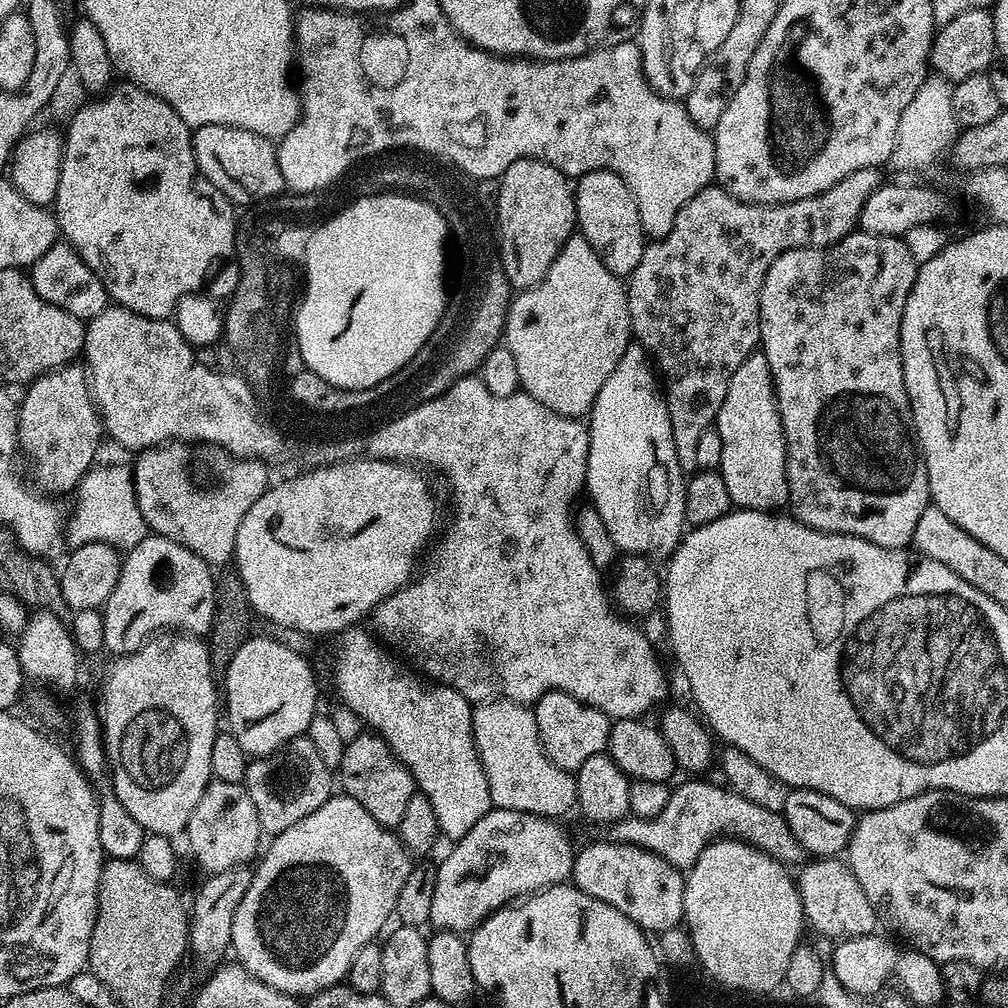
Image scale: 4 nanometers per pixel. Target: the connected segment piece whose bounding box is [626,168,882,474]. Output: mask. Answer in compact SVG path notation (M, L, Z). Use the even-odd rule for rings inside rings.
M880 168L854 170L854 174L842 178L842 182L830 186L830 190L826 190L822 194L814 194L810 198L802 198L785 204L747 204L744 200L734 198L724 188L709 186L698 194L694 194L694 198L690 198L690 202L686 202L686 206L682 206L682 210L678 210L670 234L666 234L661 240L645 243L642 262L638 262L638 266L634 266L632 275L626 280L632 335L635 343L643 348L658 365L658 372L662 377L662 388L668 402L670 426L674 438L674 454L678 454L678 466L681 472L691 474L697 471L698 441L702 439L702 430L715 425L718 410L726 398L726 386L730 386L730 378L734 378L734 370L738 370L738 366L742 366L742 362L746 362L746 358L757 351L760 344L760 295L764 279L772 263L782 253L789 252L791 248L826 248L829 244L837 244L843 236L851 234L859 225L862 206L866 206L866 198L870 198L870 194L874 194L874 190L882 183L880 174L882 174Z

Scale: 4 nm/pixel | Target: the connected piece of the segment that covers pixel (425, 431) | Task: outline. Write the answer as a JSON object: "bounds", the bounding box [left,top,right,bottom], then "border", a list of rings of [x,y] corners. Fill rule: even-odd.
{"bounds":[367,374,668,721],"border":[[[473,374],[463,376],[441,396],[426,401],[420,411],[403,417],[403,420],[392,424],[392,427],[386,428],[379,435],[369,435],[367,441],[369,457],[394,461],[399,456],[416,457],[429,469],[437,468],[452,487],[452,525],[445,530],[444,540],[435,541],[436,557],[429,562],[428,569],[421,576],[419,573],[403,588],[399,588],[393,596],[384,597],[370,613],[370,621],[372,620],[373,626],[376,627],[375,635],[389,649],[397,648],[392,650],[399,653],[405,661],[413,660],[429,681],[439,682],[445,688],[458,690],[470,702],[502,699],[532,706],[547,692],[565,692],[584,704],[597,708],[613,721],[647,717],[646,714],[651,710],[652,704],[665,703],[663,700],[668,692],[668,684],[664,681],[664,672],[660,669],[660,660],[656,657],[651,642],[632,625],[635,623],[631,619],[625,618],[614,607],[606,591],[606,584],[600,581],[601,569],[596,568],[594,562],[590,562],[590,554],[586,554],[586,546],[582,546],[575,523],[570,519],[577,503],[576,495],[579,492],[581,495],[585,491],[588,478],[588,430],[579,419],[558,414],[542,406],[542,402],[538,402],[523,391],[506,398],[498,398],[490,394],[490,390],[486,390],[479,375]]]}

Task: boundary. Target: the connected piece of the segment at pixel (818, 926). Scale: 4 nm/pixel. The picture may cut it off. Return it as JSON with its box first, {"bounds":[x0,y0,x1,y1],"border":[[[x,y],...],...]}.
{"bounds":[795,858,878,942],"border":[[[812,858],[799,872],[800,876],[795,877],[796,889],[800,892],[807,927],[811,931],[813,928],[813,933],[839,942],[855,936],[871,936],[877,931],[878,921],[874,906],[870,906],[862,886],[858,886],[858,878],[854,878],[843,859]]]}

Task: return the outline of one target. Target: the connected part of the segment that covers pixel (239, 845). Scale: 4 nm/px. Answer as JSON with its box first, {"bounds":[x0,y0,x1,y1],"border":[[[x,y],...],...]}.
{"bounds":[187,780,262,873],"border":[[[209,780],[202,798],[198,798],[198,806],[194,806],[194,814],[190,814],[187,836],[192,856],[205,868],[205,873],[225,872],[247,865],[261,851],[262,833],[258,810],[254,810],[254,802],[250,802],[250,794],[243,783]]]}

